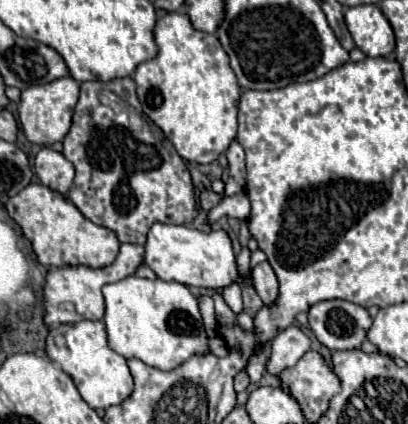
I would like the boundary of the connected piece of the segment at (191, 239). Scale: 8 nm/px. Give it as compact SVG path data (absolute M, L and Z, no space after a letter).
M154 224L148 232L144 250L146 250L144 264L148 264L156 272L156 276L168 282L174 280L174 282L182 282L194 288L224 290L230 284L244 286L244 280L246 280L246 276L238 272L236 256L232 250L232 240L226 230L202 232L192 226Z

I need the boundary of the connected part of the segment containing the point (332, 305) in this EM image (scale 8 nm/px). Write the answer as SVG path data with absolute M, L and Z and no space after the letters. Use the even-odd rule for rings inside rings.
M346 300L318 302L308 310L314 336L330 350L354 350L366 340L372 318L366 308Z

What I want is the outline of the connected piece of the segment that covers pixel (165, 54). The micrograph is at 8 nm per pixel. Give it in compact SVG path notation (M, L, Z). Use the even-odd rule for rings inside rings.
M170 12L154 28L158 56L134 72L144 114L164 132L186 162L210 164L220 158L238 134L240 86L218 38L192 28L186 14Z

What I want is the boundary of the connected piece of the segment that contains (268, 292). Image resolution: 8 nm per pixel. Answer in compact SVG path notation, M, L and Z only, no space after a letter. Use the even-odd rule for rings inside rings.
M262 262L252 270L252 284L254 284L254 290L258 292L258 296L262 298L264 306L276 304L280 286L278 286L278 278L268 262Z

